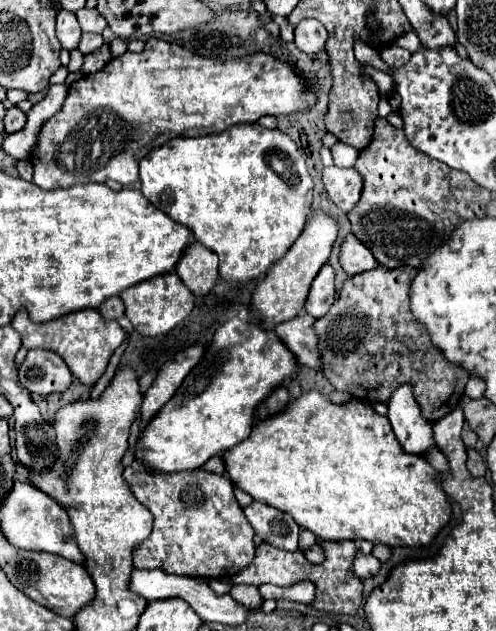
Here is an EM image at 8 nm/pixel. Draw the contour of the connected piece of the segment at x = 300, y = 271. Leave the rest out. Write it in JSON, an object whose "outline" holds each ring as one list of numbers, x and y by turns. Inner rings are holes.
{"outline":[[325,210,311,212,303,234,295,240,295,244,287,250,287,254,271,266,271,270,265,276,265,280,257,284,255,294,253,294,251,322,253,322,253,318,263,318,265,320,263,328,269,330,279,322,285,322,285,320,291,320,291,318,297,316,297,312,305,306,311,282,315,280,315,276,319,274,321,266,331,256,331,250,333,250,333,244,337,240,337,234,339,234,339,226]]}

